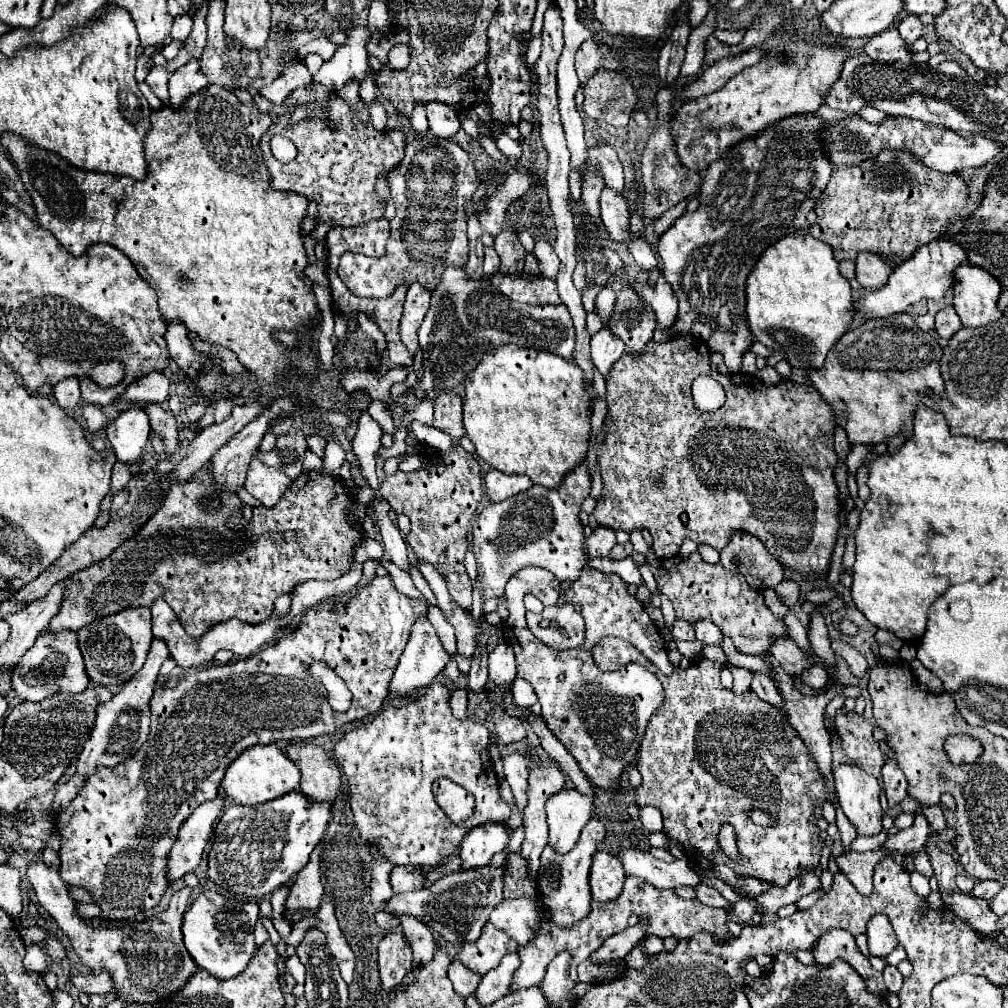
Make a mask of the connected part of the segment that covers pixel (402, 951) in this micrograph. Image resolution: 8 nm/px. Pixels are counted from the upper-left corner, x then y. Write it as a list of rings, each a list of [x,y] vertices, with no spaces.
[[[398,927],[378,943],[378,971],[382,991],[390,993],[398,983],[402,983],[402,979],[410,969],[412,969],[412,953],[410,947],[406,945],[402,929]]]

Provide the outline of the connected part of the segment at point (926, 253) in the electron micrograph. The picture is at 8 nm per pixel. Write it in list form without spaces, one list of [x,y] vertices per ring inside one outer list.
[[[956,237],[950,239],[934,239],[926,243],[922,249],[918,249],[908,261],[898,265],[898,269],[892,271],[888,285],[868,291],[860,297],[856,309],[862,311],[864,315],[872,317],[890,317],[892,313],[904,313],[912,303],[922,301],[922,299],[942,299],[948,289],[958,283],[954,271],[962,267],[968,259],[968,245],[958,241]]]

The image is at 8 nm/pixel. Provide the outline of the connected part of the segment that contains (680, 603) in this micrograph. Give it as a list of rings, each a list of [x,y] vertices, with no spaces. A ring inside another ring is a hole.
[[[696,551],[686,561],[678,563],[676,569],[660,573],[660,577],[658,577],[658,589],[674,603],[678,619],[686,619],[690,623],[694,623],[696,619],[712,619],[722,629],[722,633],[728,635],[734,641],[734,645],[736,645],[736,649],[740,653],[758,655],[760,657],[760,655],[770,653],[770,649],[772,649],[772,645],[774,645],[776,639],[788,637],[788,627],[784,625],[784,621],[780,621],[780,619],[776,619],[772,615],[772,611],[768,609],[768,605],[764,603],[762,593],[758,593],[754,587],[750,587],[746,583],[746,579],[742,579],[742,575],[726,571],[722,567],[722,563],[718,563],[718,565],[704,563],[702,557]]]

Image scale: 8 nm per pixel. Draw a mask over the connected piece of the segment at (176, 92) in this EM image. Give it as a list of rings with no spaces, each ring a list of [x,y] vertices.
[[[190,61],[182,65],[168,81],[170,107],[180,109],[190,99],[190,95],[202,91],[206,85],[208,85],[208,79],[206,75],[202,75],[198,61]]]

